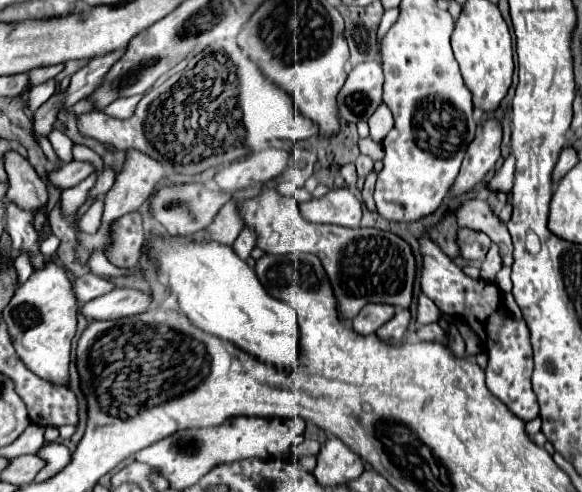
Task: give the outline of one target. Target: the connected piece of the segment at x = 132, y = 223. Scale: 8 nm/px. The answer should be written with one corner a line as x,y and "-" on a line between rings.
131,212
122,216
111,227
111,238
113,244
111,250
105,250
105,255
115,266
121,268
133,268
137,266
143,244
145,244
145,230
143,230
143,218
139,212

